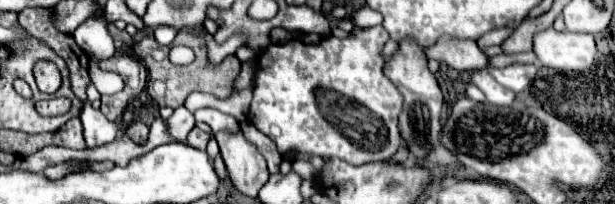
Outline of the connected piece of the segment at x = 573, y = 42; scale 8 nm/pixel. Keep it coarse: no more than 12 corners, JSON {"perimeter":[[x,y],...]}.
{"perimeter":[[542,30],[542,66],[586,72],[598,62],[592,34]]}

